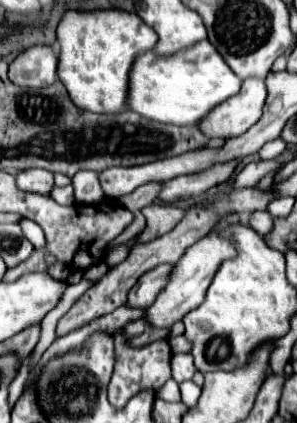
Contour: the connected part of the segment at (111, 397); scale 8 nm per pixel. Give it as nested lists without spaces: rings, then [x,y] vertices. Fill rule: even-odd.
[[[114,333],[114,349],[116,349],[116,365],[108,385],[108,401],[114,407],[124,407],[134,395],[142,391],[152,391],[154,395],[158,395],[160,387],[172,377],[170,375],[172,351],[166,339],[158,339],[154,343],[148,343],[146,347],[130,347],[130,343],[122,339],[122,335]]]

